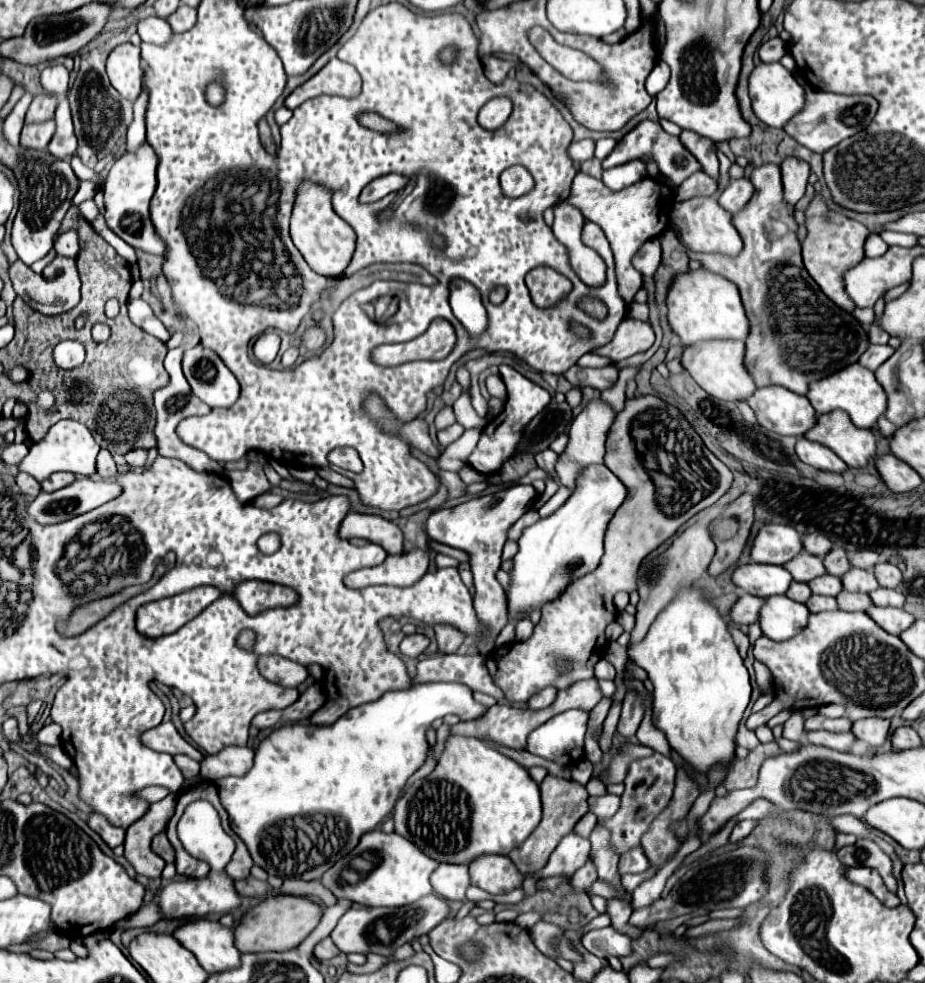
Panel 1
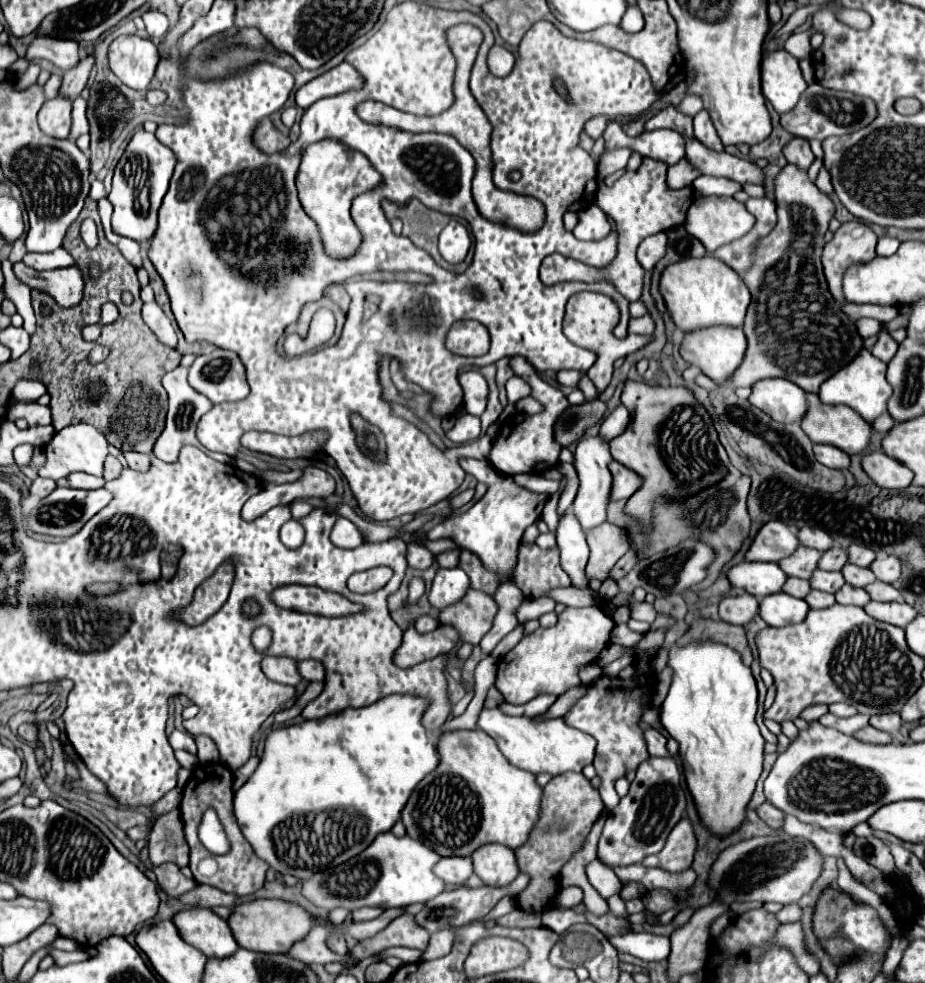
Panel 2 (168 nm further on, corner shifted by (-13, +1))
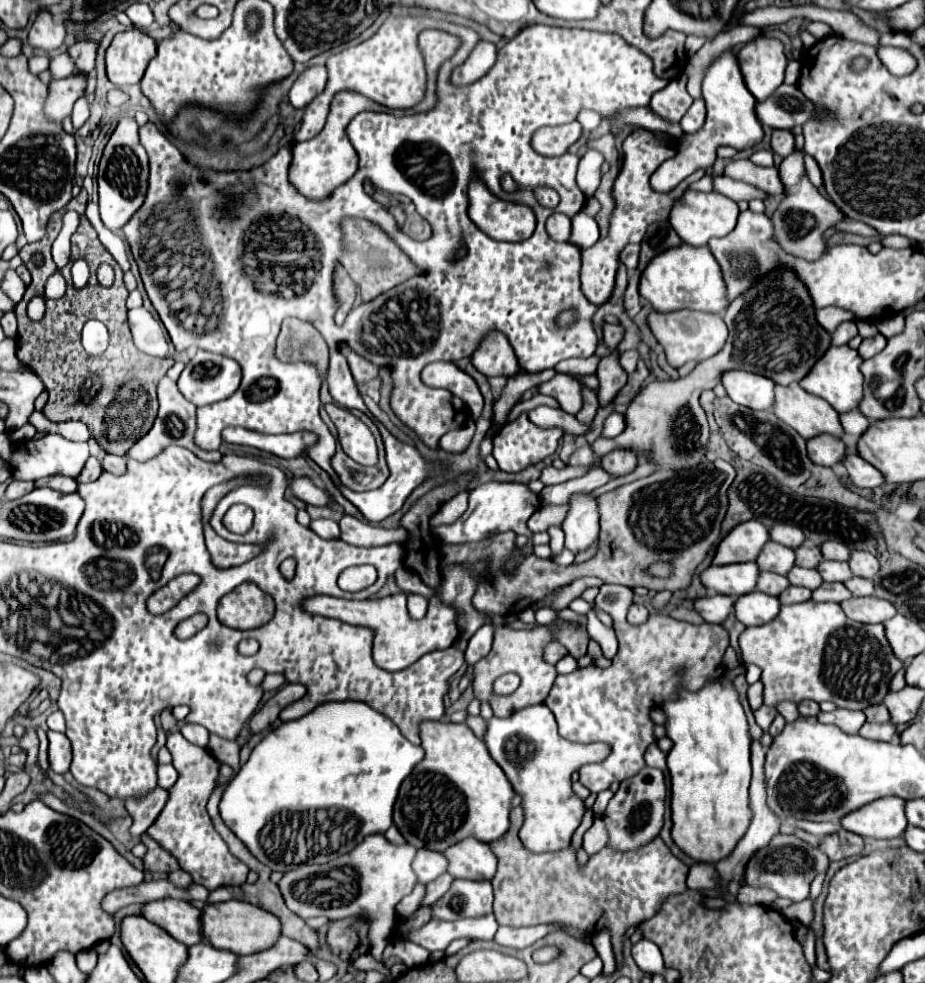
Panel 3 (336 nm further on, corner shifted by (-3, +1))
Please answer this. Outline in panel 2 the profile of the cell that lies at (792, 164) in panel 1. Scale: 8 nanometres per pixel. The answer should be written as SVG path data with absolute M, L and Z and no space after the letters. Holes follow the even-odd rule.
M792 137L792 141L788 141L788 145L784 147L784 157L788 159L788 163L800 165L800 169L804 169L804 171L814 161L814 153L810 151L808 141L804 141L800 137Z

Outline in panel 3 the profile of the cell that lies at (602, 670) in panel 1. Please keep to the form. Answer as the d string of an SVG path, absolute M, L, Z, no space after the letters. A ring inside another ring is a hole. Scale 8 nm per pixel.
M592 605L590 613L586 615L586 619L588 619L588 633L590 633L590 637L592 637L594 641L600 643L604 657L606 657L606 659L612 659L612 657L616 655L616 651L618 651L616 635L614 635L612 629L608 629L608 627L604 627L604 625L600 623L600 619L596 617L596 613L598 613L598 609Z

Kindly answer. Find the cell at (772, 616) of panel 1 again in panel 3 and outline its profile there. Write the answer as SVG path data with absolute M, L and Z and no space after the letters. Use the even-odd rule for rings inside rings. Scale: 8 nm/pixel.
M754 591L736 599L736 617L744 625L762 625L770 623L780 613L780 607L782 603L778 597Z

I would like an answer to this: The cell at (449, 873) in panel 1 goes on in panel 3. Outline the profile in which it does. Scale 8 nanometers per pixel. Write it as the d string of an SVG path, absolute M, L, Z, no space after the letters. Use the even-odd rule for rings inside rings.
M420 849L414 859L414 871L420 883L430 883L438 879L448 869L448 859L442 853L434 853L430 849Z

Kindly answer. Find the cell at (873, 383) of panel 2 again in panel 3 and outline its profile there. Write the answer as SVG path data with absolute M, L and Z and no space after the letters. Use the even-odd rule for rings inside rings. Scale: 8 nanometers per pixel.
M848 345L842 347L832 347L830 353L826 353L826 357L822 357L822 361L818 361L818 365L814 365L810 377L806 377L804 381L800 381L800 387L812 395L818 395L822 399L826 399L838 413L848 413L858 409L864 391L864 375L860 373L860 365L862 365L862 357L858 355L858 351L850 349Z

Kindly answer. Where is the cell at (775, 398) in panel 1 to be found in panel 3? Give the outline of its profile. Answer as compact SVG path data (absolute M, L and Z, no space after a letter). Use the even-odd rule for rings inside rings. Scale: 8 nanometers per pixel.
M730 371L722 375L722 385L728 391L730 399L738 405L744 405L756 411L770 411L774 407L776 383L764 375Z

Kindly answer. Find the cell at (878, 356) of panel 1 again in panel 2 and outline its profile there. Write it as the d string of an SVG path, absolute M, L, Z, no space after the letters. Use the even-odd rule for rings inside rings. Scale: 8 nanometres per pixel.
M882 328L878 335L878 341L876 341L876 345L872 347L872 353L880 359L880 361L884 361L884 363L888 363L890 359L892 359L892 355L896 353L896 349L898 349L898 343L890 337L890 334Z

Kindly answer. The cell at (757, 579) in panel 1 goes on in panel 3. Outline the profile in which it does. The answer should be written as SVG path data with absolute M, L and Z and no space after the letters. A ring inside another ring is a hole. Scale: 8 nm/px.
M734 563L734 565L710 565L702 571L700 579L706 589L722 595L746 595L756 591L760 569L756 563Z

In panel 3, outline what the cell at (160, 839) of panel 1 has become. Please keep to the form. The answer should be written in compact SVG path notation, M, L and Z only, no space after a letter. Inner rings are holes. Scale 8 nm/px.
M142 835L142 843L146 845L144 855L144 867L148 871L160 871L160 873L172 873L178 869L178 861L172 853L168 853L160 843L156 843L150 835Z

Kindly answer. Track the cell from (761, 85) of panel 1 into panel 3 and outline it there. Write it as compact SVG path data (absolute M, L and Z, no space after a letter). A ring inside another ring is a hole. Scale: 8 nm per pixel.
M756 37L738 51L738 63L756 101L766 101L784 83L788 59L782 43L776 39Z

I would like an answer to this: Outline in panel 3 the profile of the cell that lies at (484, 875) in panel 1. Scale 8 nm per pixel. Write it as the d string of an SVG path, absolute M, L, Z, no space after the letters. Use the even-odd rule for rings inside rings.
M470 837L466 841L460 841L460 845L452 845L452 849L446 849L444 855L450 861L448 873L456 879L490 881L496 875L498 859L492 849L478 839Z

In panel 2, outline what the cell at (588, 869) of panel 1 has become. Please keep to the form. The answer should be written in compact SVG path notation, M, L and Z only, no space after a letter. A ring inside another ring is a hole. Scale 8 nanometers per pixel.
M650 757L638 767L628 795L622 797L616 809L608 813L598 843L598 859L608 867L616 867L640 863L644 857L658 853L664 847L668 833L680 817L684 817L684 809L686 793L680 787L680 769L676 761L672 757Z

